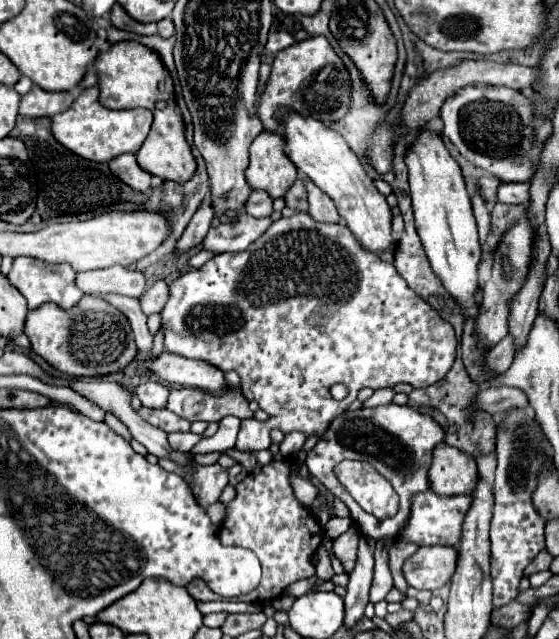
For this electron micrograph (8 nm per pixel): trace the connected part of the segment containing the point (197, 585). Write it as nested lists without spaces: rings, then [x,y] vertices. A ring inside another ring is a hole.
[[[193,580],[189,586],[187,586],[187,592],[195,598],[195,600],[201,600],[201,602],[211,602],[211,600],[221,600],[219,596],[215,596],[205,582],[201,580]]]

